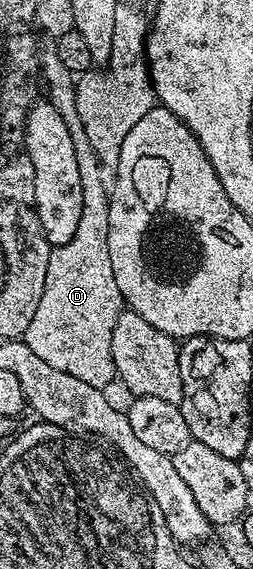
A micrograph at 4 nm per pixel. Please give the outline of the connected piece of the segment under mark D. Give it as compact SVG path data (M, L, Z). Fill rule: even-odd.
M42 36L36 44L36 58L39 75L47 89L47 101L57 109L72 138L77 173L81 173L81 221L77 224L77 233L73 233L73 241L52 247L37 313L33 313L33 321L29 321L29 329L21 339L41 361L53 365L53 369L61 369L61 373L69 373L69 377L77 377L88 385L107 389L117 379L113 365L113 325L117 325L117 317L125 310L125 304L109 258L111 197L108 184L103 184L105 168L83 129L76 103L76 78L59 58L57 39Z

